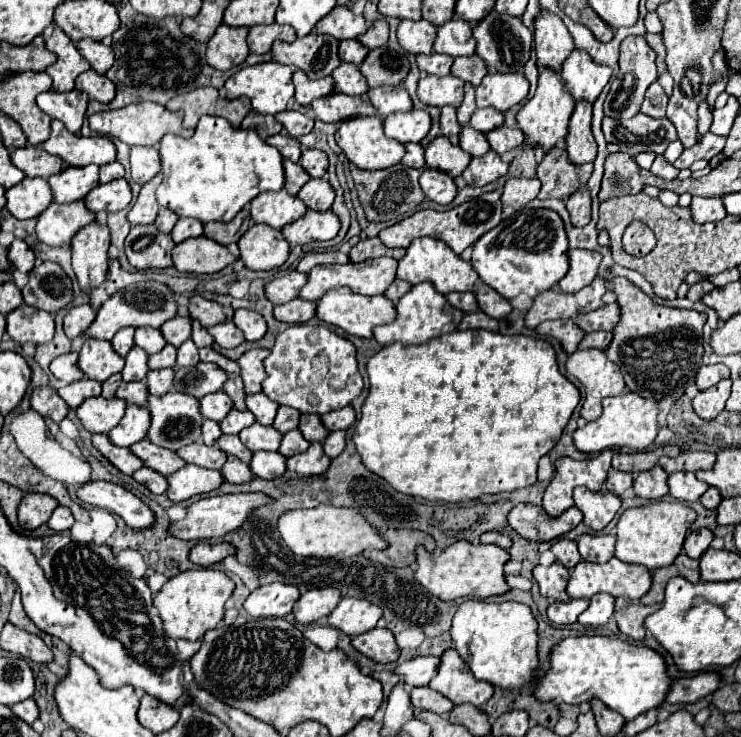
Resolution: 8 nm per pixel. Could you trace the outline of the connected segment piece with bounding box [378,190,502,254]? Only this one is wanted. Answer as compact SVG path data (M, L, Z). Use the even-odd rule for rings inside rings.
M494 190L494 192L486 192L486 194L478 196L478 198L474 198L470 202L464 202L464 204L452 208L452 210L444 210L444 212L418 210L412 216L404 218L402 222L398 222L398 224L394 224L390 228L384 228L378 234L378 238L388 248L406 248L418 236L432 236L432 238L448 242L448 246L456 254L462 254L464 248L474 244L482 234L486 234L488 230L492 230L494 226L498 226L502 222L502 200L500 200L500 196L502 196L502 192Z

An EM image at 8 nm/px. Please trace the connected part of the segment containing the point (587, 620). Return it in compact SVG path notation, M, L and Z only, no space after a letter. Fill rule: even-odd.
M596 594L590 598L590 606L578 616L582 626L602 626L614 612L614 598L610 594Z

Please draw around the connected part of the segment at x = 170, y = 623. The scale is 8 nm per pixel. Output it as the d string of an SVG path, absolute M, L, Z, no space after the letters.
M200 568L200 570L188 570L182 572L174 578L170 578L160 592L154 594L154 606L160 612L164 632L178 640L198 640L202 638L208 630L216 628L216 624L224 616L224 604L230 598L234 590L234 582L222 572L222 570L212 570L212 568Z

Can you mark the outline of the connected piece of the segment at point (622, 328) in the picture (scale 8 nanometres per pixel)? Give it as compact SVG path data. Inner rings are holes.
M614 278L612 282L622 314L614 328L614 340L606 350L608 358L620 366L628 390L654 400L680 398L684 390L694 384L698 368L702 366L702 328L706 314L656 304L628 278Z

